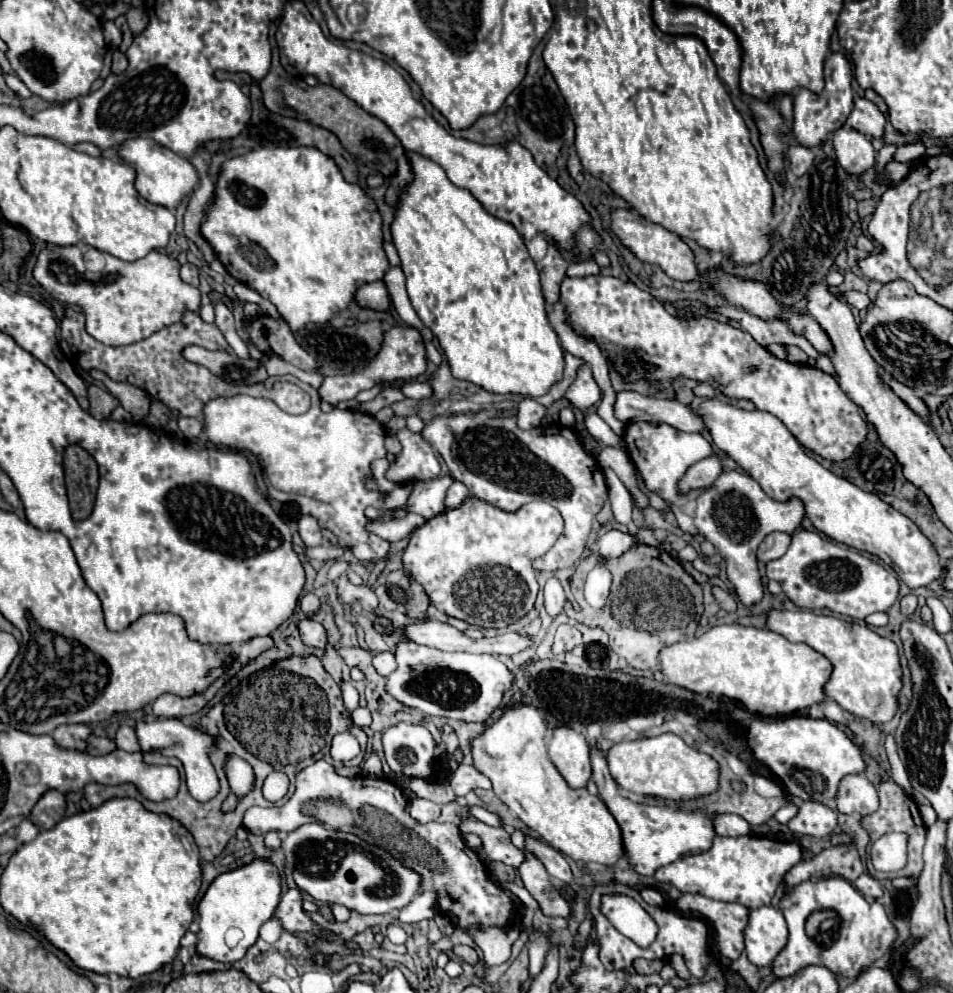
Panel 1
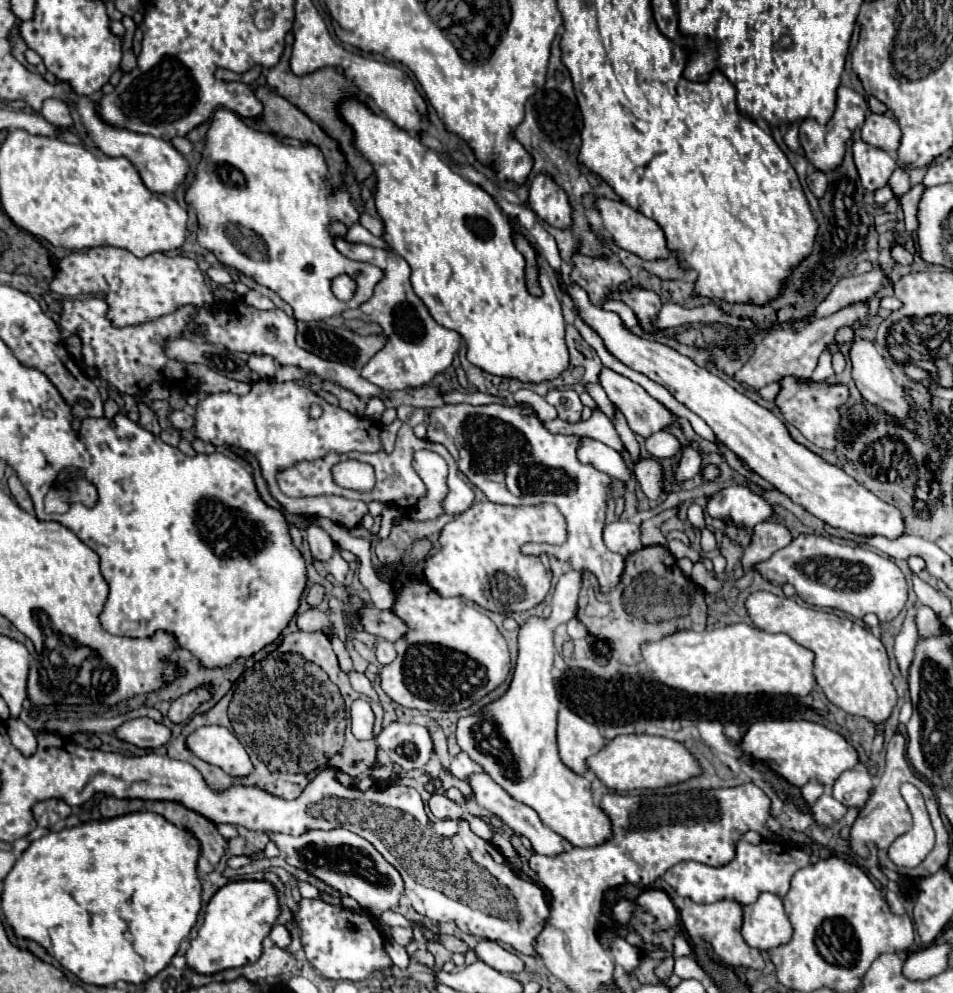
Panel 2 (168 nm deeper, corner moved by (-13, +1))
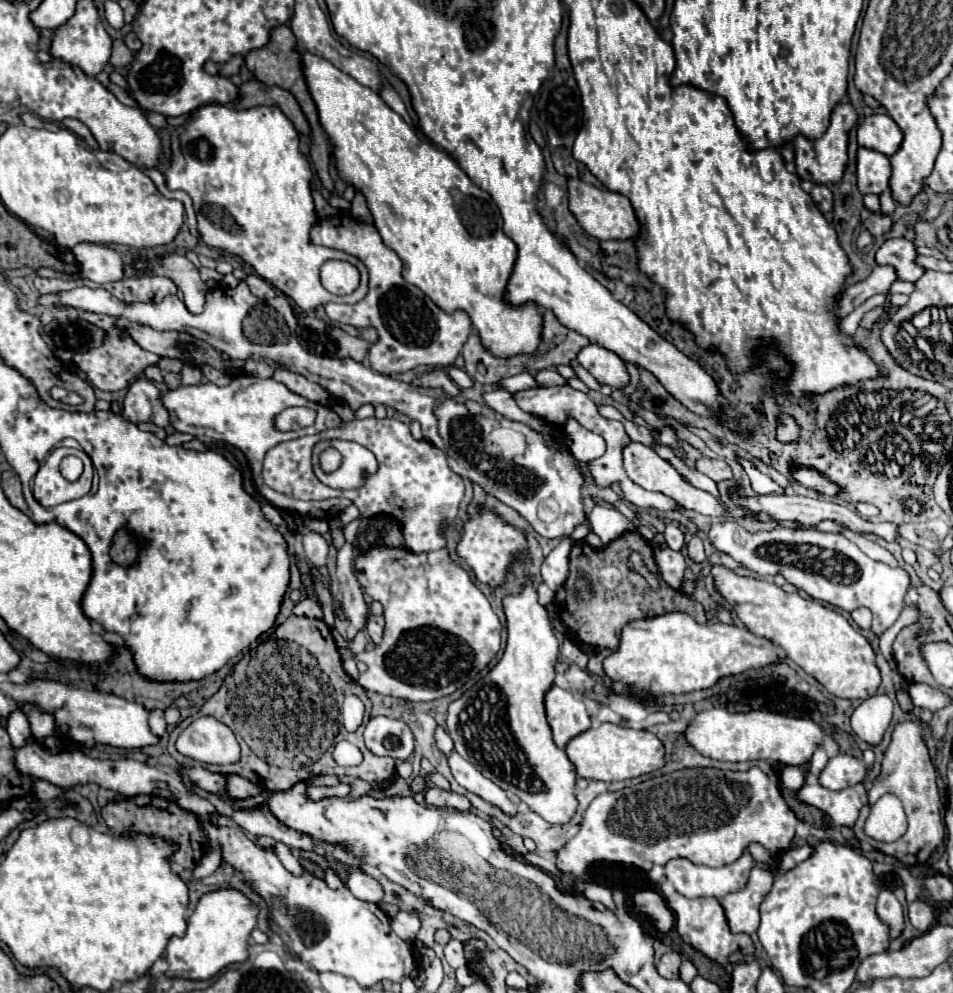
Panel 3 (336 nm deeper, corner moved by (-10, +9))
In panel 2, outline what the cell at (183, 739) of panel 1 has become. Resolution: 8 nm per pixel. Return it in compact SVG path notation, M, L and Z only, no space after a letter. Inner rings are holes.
M138 717L124 723L116 735L142 749L160 749L170 741L170 729L150 717Z

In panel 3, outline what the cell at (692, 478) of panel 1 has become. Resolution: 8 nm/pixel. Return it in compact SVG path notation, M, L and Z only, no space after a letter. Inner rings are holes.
M595 505L593 511L589 513L589 523L591 521L593 521L591 531L603 543L609 543L609 541L617 539L625 531L633 531L631 521L623 513L619 513L617 509L613 509L609 505Z

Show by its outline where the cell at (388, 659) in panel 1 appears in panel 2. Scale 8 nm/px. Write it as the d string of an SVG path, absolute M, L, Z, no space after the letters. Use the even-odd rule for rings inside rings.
M378 641L376 643L376 657L382 665L388 665L396 659L396 649L394 649L394 643L390 641Z

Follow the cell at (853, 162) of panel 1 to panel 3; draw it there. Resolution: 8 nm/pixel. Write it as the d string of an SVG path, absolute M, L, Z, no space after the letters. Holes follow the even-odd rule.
M859 147L857 151L857 187L861 195L881 195L889 189L891 163L889 157L873 149Z

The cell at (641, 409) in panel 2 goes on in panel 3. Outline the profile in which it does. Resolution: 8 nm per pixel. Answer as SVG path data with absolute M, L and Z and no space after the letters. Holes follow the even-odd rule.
M589 343L577 353L577 361L599 381L613 389L619 389L629 383L629 375L619 355L603 349L597 343Z

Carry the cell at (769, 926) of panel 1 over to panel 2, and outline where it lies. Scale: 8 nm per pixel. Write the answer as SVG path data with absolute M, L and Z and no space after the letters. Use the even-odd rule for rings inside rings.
M764 893L756 903L746 905L742 937L758 951L772 951L786 945L792 937L792 923L788 921L782 899Z

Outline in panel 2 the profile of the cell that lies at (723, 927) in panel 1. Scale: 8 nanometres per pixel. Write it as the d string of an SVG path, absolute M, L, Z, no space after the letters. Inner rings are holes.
M684 899L684 909L680 911L680 921L686 927L686 931L690 933L694 943L700 943L704 939L708 939L716 951L716 955L728 963L728 965L742 965L742 967L750 967L750 969L762 969L764 961L760 951L752 949L740 933L740 925L744 923L744 913L742 913L742 905L736 901L716 901L716 903L694 903L692 899Z

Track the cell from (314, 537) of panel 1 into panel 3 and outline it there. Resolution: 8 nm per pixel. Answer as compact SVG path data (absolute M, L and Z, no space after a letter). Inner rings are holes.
M307 531L307 533L303 535L303 549L305 549L307 559L309 559L315 567L325 565L325 561L327 561L327 551L329 551L329 543L327 543L319 533Z

